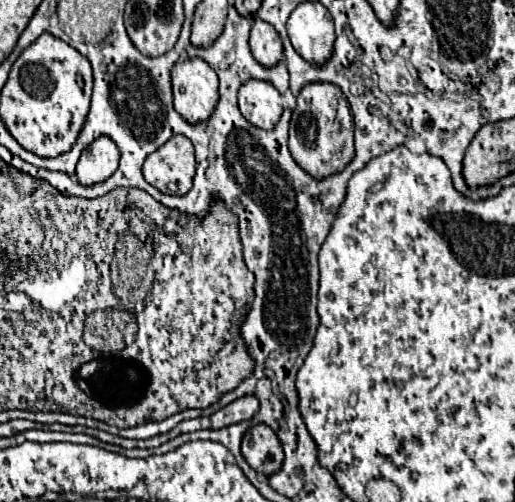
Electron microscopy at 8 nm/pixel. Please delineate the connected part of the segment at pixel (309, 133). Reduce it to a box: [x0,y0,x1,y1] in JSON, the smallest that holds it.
[288,82,354,178]

